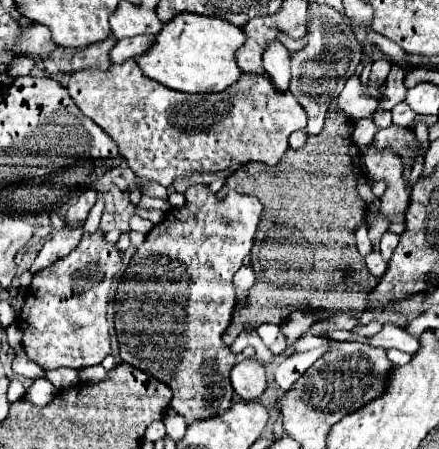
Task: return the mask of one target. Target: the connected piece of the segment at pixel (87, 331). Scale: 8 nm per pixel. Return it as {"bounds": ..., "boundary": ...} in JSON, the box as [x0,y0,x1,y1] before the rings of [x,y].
{"bounds":[17,230,123,370],"boundary":[[[101,230],[85,234],[69,256],[37,272],[25,294],[27,302],[17,318],[17,326],[23,332],[27,358],[45,370],[61,366],[81,370],[101,364],[111,354],[107,306],[111,304],[109,292],[121,270],[123,254],[115,244],[107,244],[103,236]]]}

